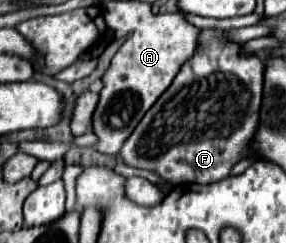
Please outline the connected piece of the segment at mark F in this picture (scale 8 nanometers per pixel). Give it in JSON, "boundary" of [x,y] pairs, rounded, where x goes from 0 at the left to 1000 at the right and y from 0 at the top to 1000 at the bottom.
{"boundary":[[[720,123],[720,156],[699,173],[699,222],[664,239],[650,272],[622,296],[601,354],[566,387],[538,436],[503,469],[490,510],[448,560],[420,609],[420,658],[441,683],[497,691],[552,716],[594,757],[734,757],[776,741],[804,716],[811,683],[860,642],[874,593],[895,568],[909,510],[909,436],[916,436],[916,263],[895,230],[839,222],[839,189],[811,173],[748,181],[748,123]]]}

